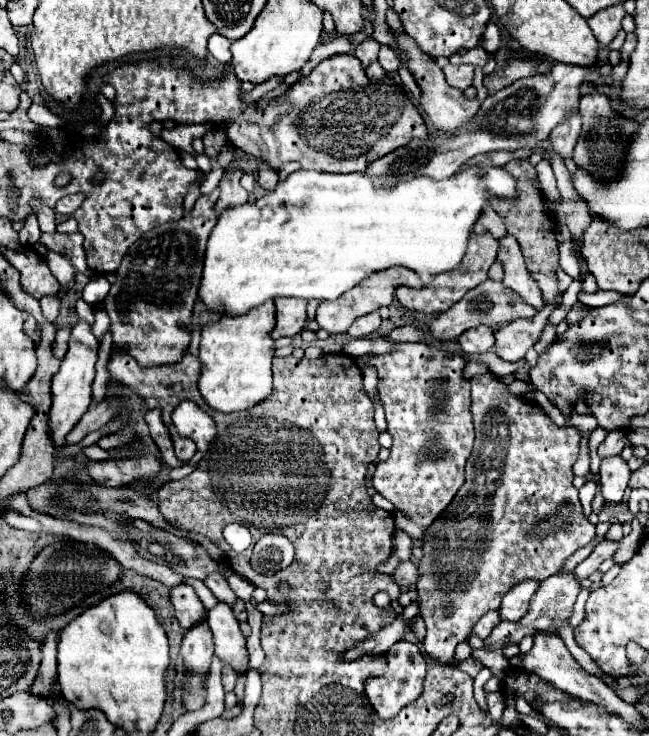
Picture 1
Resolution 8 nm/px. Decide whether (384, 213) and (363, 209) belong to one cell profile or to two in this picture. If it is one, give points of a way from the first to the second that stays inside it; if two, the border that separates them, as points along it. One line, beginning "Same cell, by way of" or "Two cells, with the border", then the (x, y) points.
Same cell, by way of (373, 213)

